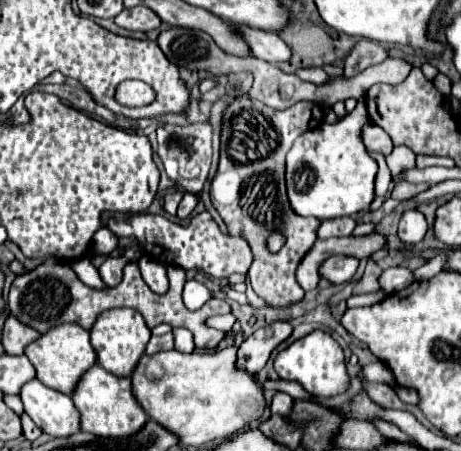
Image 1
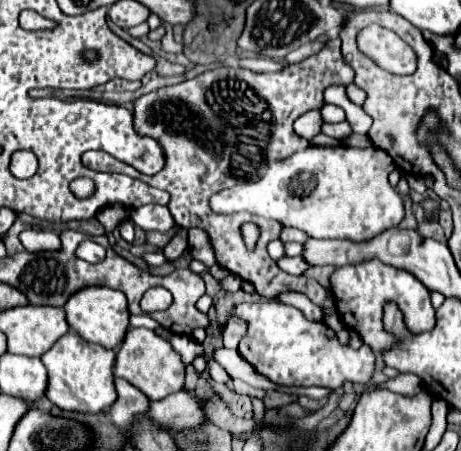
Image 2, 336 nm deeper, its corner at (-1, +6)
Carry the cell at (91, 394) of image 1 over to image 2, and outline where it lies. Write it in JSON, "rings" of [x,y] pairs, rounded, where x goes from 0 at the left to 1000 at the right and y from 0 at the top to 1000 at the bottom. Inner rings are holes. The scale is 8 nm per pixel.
{"rings":[[[158,732],[128,749],[106,780],[89,794],[93,812],[102,816],[106,860],[102,882],[150,914],[167,918],[219,918],[241,905],[254,887],[249,851],[245,851],[245,812],[249,812],[249,780],[232,776],[215,763],[184,758]]]}

